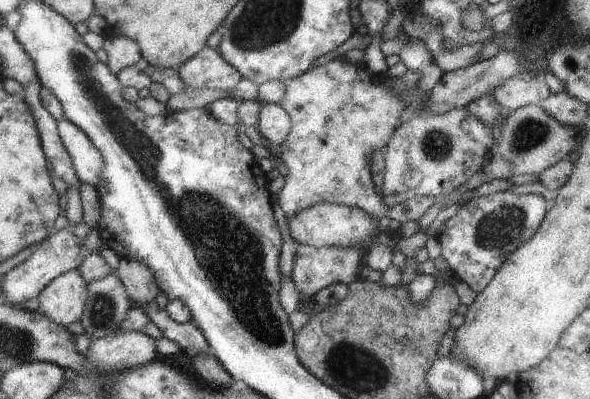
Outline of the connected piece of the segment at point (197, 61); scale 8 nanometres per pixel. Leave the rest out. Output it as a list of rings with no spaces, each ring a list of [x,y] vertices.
[[[204,47],[175,70],[186,86],[195,89],[230,90],[242,78],[221,57],[217,47]]]

